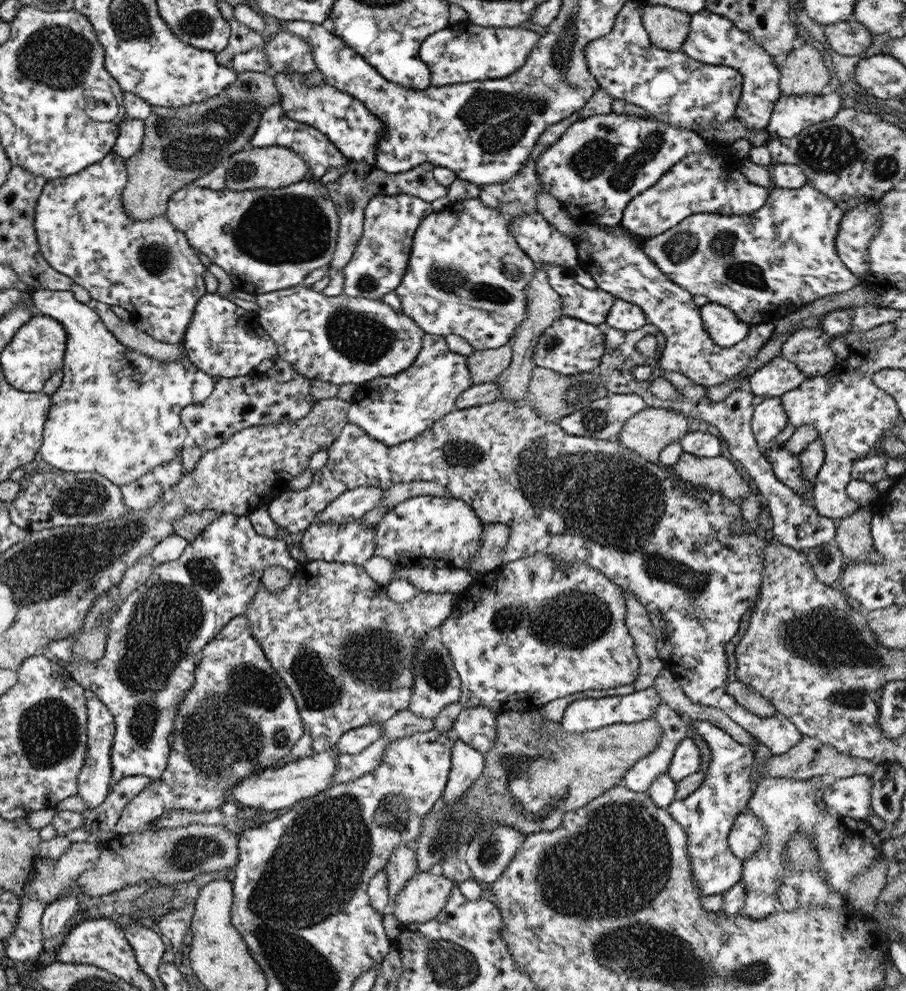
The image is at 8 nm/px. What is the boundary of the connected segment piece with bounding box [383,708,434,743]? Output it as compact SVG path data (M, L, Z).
M406 708L406 710L398 710L392 718L388 718L383 726L383 734L386 734L386 738L393 743L396 740L400 740L400 738L404 738L404 736L422 734L422 732L432 730L434 720L416 716L412 710Z

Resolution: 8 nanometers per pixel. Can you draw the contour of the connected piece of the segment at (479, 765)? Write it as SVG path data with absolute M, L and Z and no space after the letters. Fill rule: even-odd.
M462 741L452 745L451 768L443 802L459 800L484 770L485 754Z

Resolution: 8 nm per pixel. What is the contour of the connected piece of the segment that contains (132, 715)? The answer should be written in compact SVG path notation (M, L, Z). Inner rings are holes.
M223 513L217 515L212 524L209 524L197 538L188 543L180 558L154 565L145 582L124 598L124 602L108 620L102 622L102 615L108 615L106 609L114 603L114 600L110 600L108 596L110 589L94 600L94 606L88 610L84 624L78 632L74 632L68 638L48 642L48 646L44 648L44 656L62 665L64 669L68 669L68 673L72 674L75 681L79 682L83 688L91 688L112 713L116 732L114 742L112 742L112 752L110 752L113 777L111 786L122 778L133 775L146 776L152 781L161 778L168 764L168 754L172 750L170 737L174 732L172 728L174 716L184 696L194 684L195 668L202 649L224 628L227 622L245 614L252 597L256 595L265 568L270 565L282 565L294 574L298 564L300 562L292 558L285 541L258 534L248 515ZM98 622L108 627L104 656L98 662L76 664L72 660L72 645L76 637L80 635L82 629L92 629Z

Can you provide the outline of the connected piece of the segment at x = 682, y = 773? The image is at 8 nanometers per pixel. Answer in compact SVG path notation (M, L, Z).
M691 735L682 739L682 742L676 746L666 773L674 783L678 783L700 770L701 754L698 746L694 743L694 738L696 737Z

